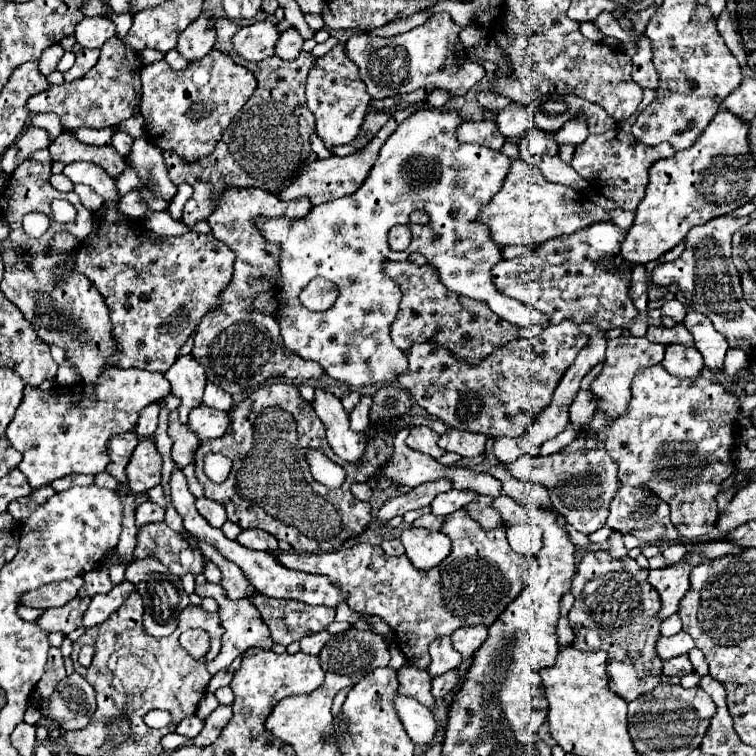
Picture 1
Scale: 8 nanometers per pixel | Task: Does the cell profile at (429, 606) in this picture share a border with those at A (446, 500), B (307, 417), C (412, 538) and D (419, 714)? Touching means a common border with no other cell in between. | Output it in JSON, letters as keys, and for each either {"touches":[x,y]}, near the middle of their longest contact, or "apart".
{"A":{"touches":[455,511]},"B":{"touches":[322,550]},"C":{"touches":[439,561]},"D":"apart"}

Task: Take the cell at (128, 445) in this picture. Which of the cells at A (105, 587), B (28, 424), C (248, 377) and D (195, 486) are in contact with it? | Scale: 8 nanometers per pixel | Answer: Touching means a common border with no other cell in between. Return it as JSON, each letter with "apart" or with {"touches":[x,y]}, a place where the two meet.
{"A":"apart","B":{"touches":[109,442]},"C":"apart","D":"apart"}

